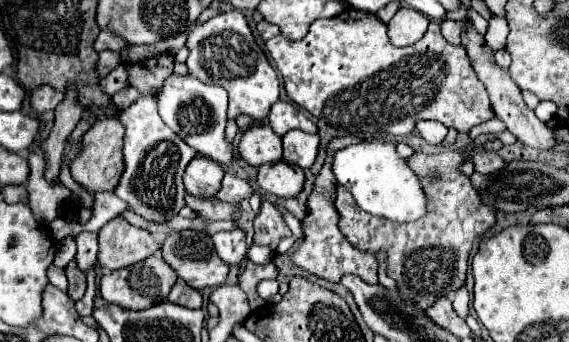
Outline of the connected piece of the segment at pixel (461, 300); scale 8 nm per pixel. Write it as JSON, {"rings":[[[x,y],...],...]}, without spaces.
{"rings":[[[464,284],[455,292],[453,299],[453,308],[457,310],[457,314],[459,314],[459,316],[467,316],[467,312],[469,312],[469,303],[469,293],[466,289],[466,285]]]}

